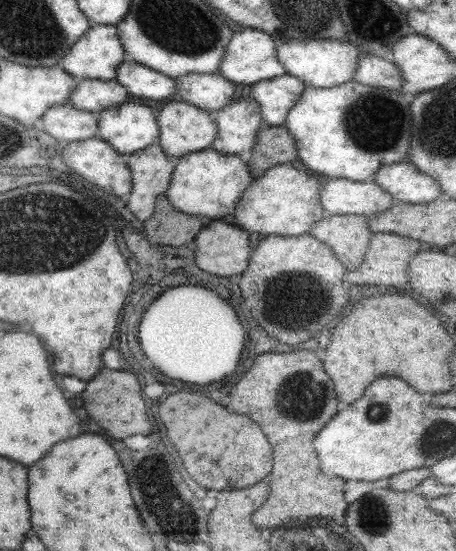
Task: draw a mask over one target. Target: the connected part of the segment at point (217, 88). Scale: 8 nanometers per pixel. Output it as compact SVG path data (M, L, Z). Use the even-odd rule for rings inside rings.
M216 73L185 74L177 77L174 82L175 94L179 100L207 112L217 112L227 106L235 92L235 84Z

